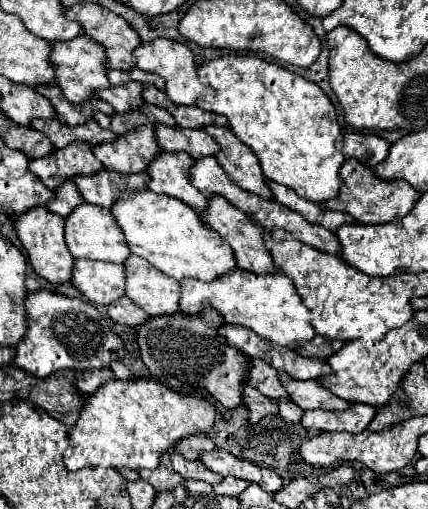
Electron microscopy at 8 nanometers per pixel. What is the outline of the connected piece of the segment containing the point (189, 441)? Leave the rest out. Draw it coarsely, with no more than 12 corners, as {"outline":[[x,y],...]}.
{"outline":[[193,434],[181,438],[173,452],[197,460],[201,452],[209,452],[213,446],[207,436]]}

